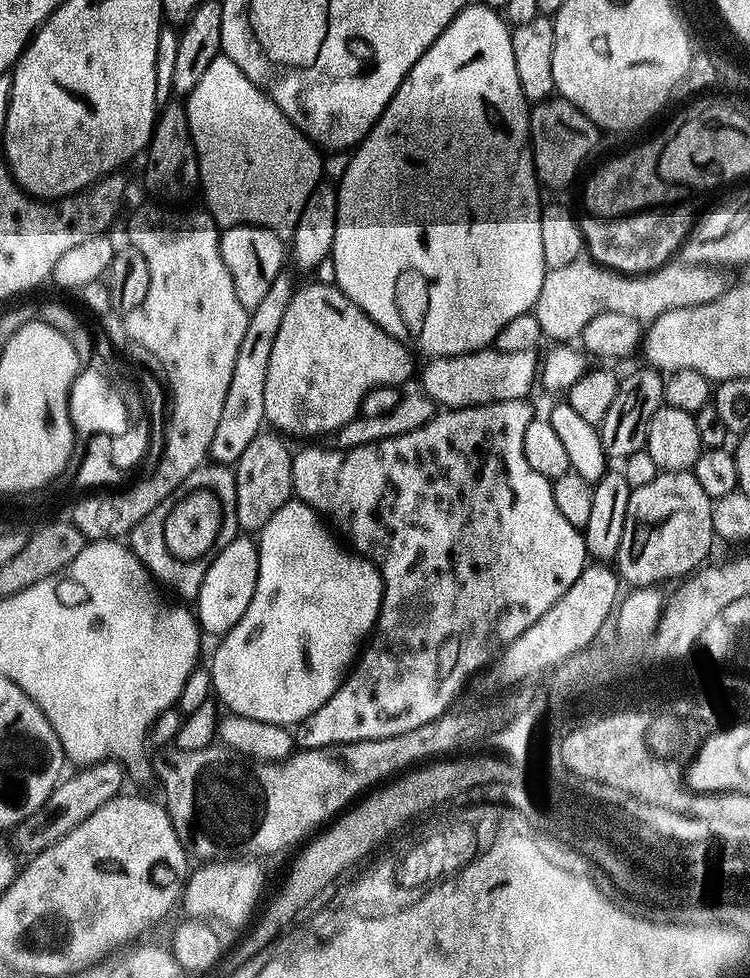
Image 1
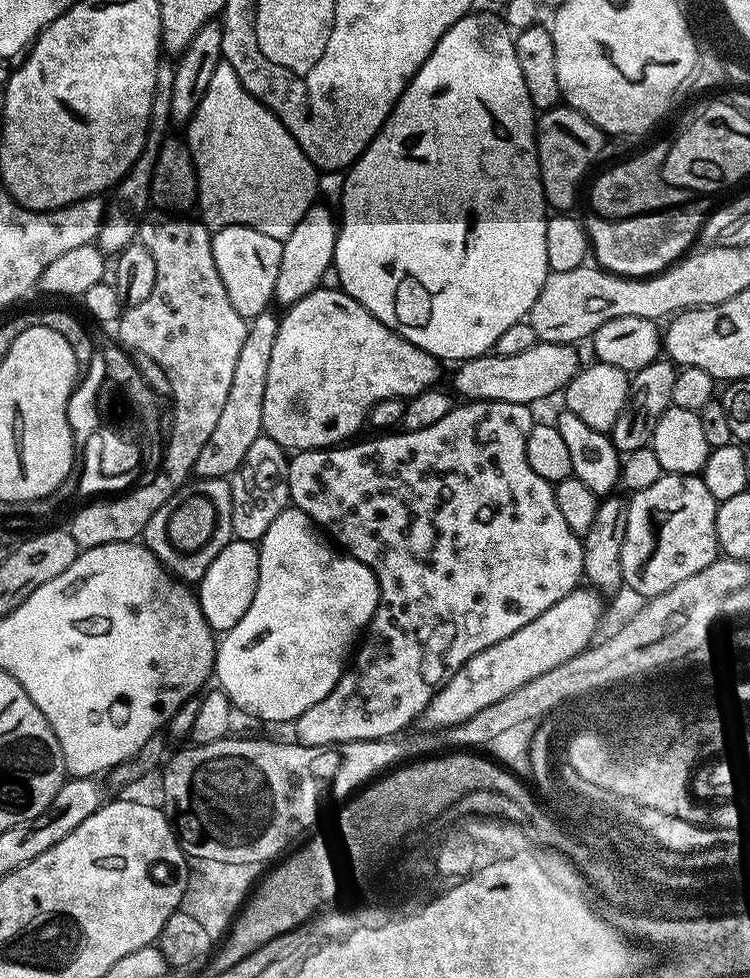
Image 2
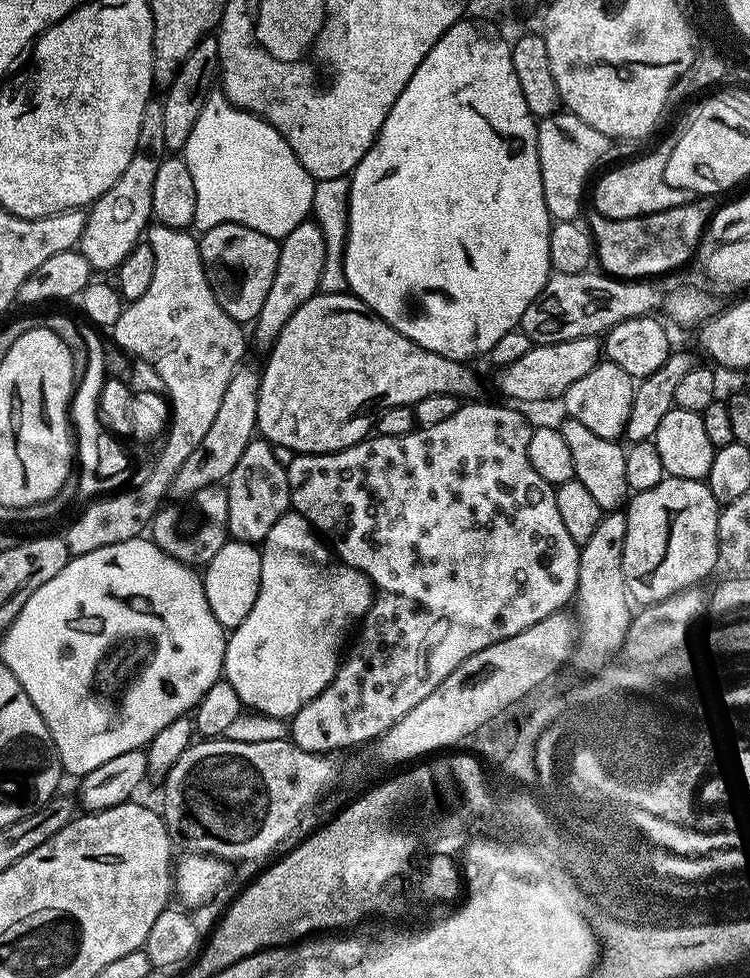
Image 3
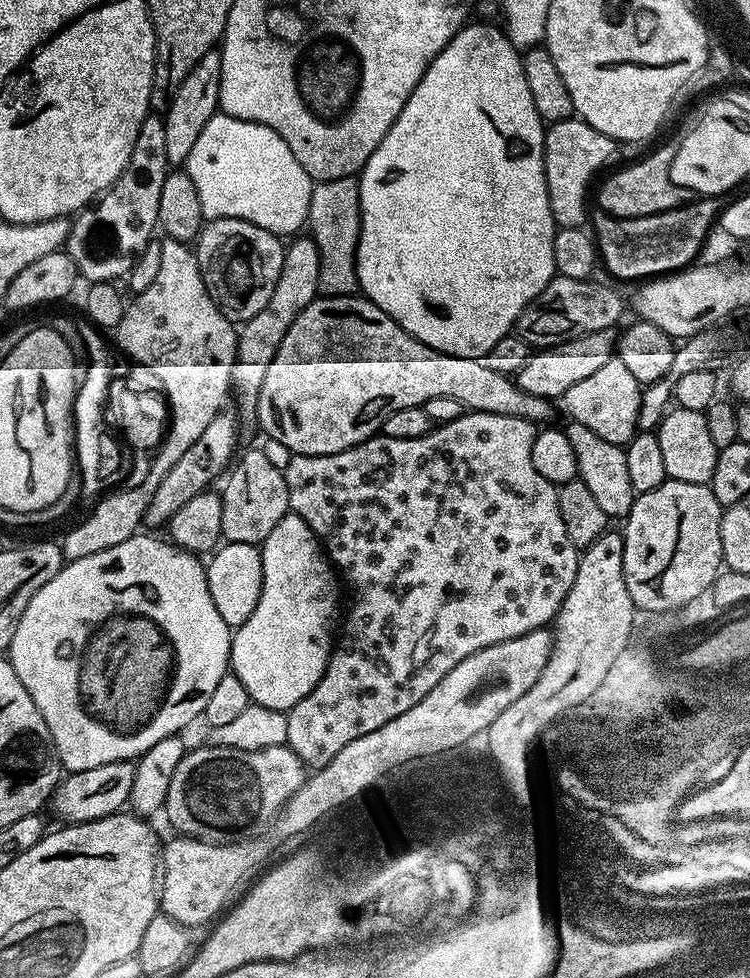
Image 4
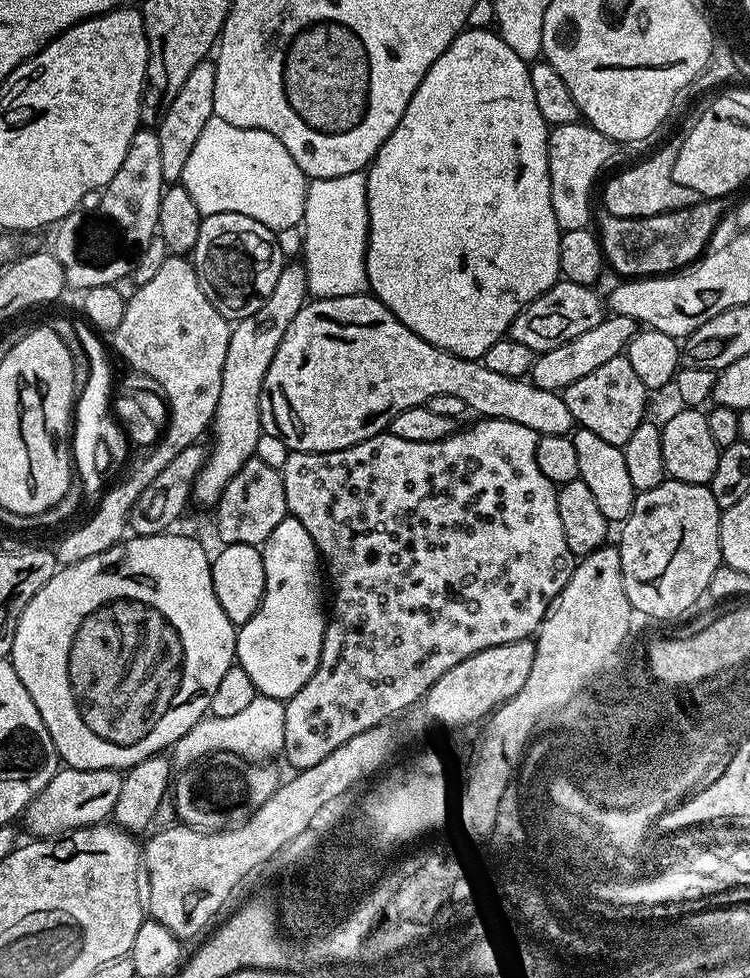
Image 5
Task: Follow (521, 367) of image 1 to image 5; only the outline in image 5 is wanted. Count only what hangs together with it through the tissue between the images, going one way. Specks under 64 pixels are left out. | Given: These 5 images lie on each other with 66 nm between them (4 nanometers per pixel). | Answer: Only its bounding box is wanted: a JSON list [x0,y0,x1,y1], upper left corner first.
[530,315,638,392]

